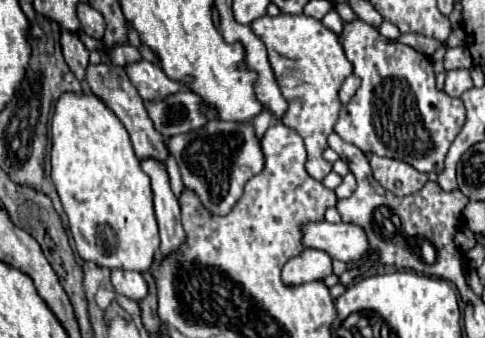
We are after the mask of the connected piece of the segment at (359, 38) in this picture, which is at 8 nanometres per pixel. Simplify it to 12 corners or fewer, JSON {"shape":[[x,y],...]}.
{"shape":[[356,18],[362,80],[334,132],[364,154],[442,172],[466,122],[432,60]]}

